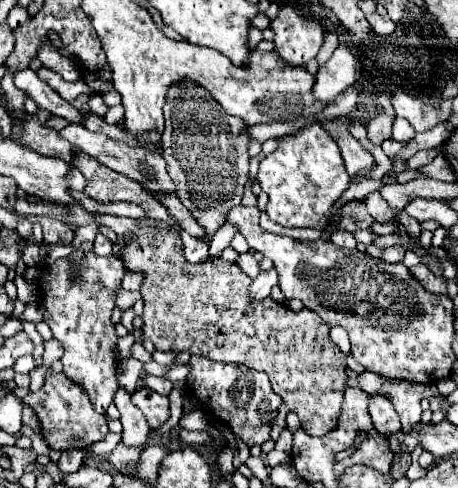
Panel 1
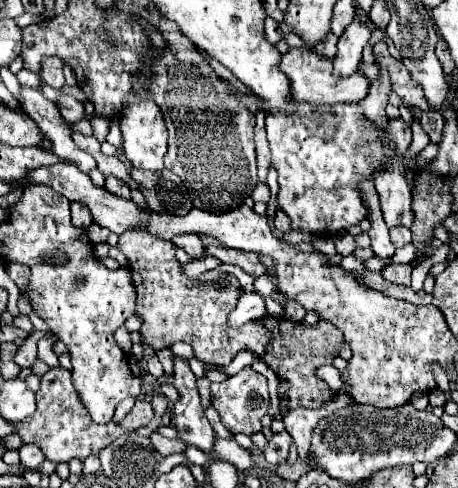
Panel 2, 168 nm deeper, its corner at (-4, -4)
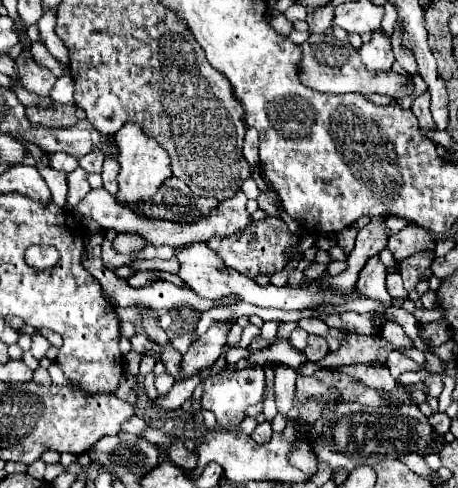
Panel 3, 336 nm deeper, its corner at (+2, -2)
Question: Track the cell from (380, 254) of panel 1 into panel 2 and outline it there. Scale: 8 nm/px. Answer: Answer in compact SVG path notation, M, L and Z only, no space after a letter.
M392 263L386 269L382 269L382 277L392 283L398 283L398 285L410 285L410 271L412 271L410 263L406 263L406 265Z

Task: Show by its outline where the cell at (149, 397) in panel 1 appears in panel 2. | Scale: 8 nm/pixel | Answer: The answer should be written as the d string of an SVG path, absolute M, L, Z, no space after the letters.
M62 367L50 369L40 379L40 389L36 392L35 397L37 409L28 421L22 423L22 429L18 431L18 435L24 439L24 443L36 443L36 445L40 445L40 449L46 455L46 459L50 459L54 463L70 461L74 457L86 459L92 453L98 455L98 451L104 449L104 447L108 447L114 439L118 439L120 433L144 427L154 417L154 409L152 409L150 403L136 401L136 405L126 415L126 419L122 421L120 427L116 427L114 423L108 423L108 425L96 425L96 423L92 423L92 419L90 419L84 403L80 401L76 389L72 387L70 371L66 371Z

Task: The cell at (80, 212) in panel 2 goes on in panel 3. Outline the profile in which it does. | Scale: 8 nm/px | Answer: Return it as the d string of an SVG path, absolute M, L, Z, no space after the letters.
M82 167L68 173L68 205L70 207L74 207L78 201L82 201L88 191L90 191L90 183L88 183L86 171Z

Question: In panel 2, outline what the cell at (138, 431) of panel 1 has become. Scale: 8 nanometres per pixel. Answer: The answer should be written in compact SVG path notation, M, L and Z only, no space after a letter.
M152 433L152 435L150 435L150 441L152 441L152 447L154 447L156 451L160 451L162 455L182 453L184 447L186 447L184 441L180 441L180 439L168 439L168 437L160 435L160 433Z

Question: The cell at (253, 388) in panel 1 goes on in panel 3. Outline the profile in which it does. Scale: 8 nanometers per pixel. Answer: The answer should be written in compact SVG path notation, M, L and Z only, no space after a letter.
M248 367L240 371L222 371L206 377L204 381L204 397L202 407L212 411L218 419L218 427L222 429L236 429L244 419L246 407L260 403L264 397L264 369L262 367Z

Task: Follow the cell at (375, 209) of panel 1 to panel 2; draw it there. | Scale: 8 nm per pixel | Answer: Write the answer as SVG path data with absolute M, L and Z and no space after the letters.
M392 227L390 229L390 239L396 247L404 247L406 243L412 241L412 231L408 227Z

